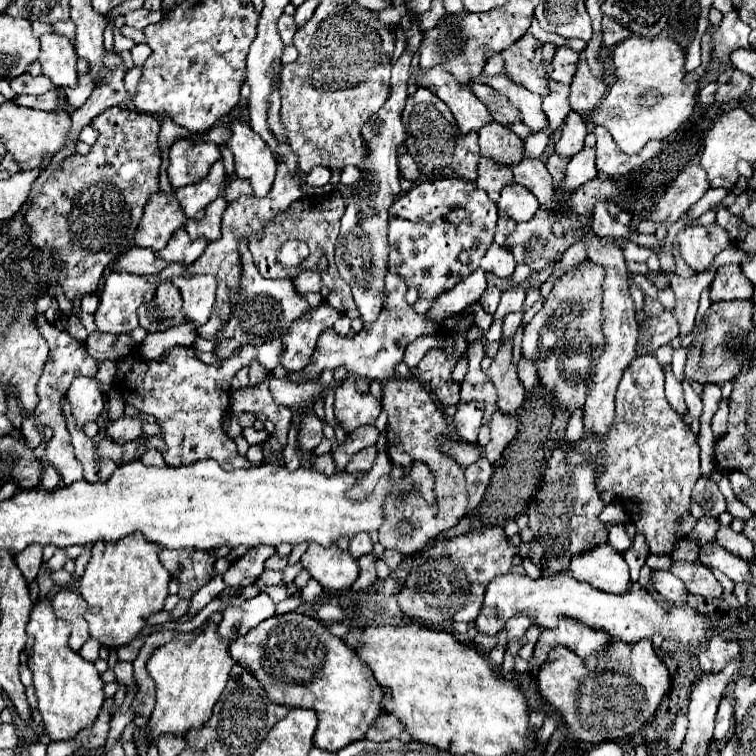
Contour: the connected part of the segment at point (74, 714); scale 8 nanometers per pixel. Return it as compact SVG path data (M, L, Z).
M38 597L32 605L30 621L26 627L28 633L28 667L32 671L34 689L38 697L38 711L42 715L44 731L52 741L72 739L78 731L92 727L100 707L104 703L104 683L96 667L82 659L68 645L68 621L58 619L48 597Z

